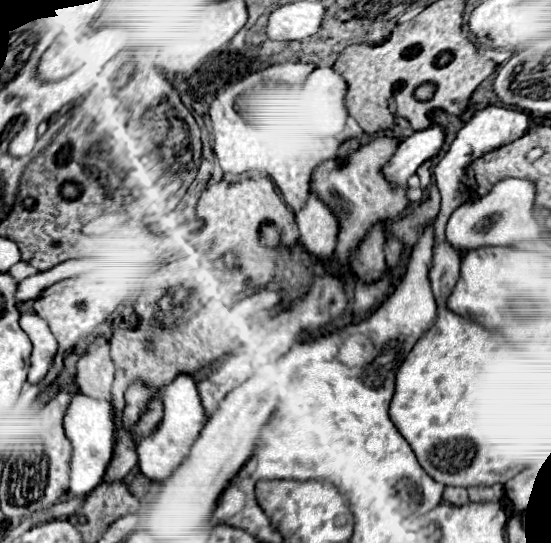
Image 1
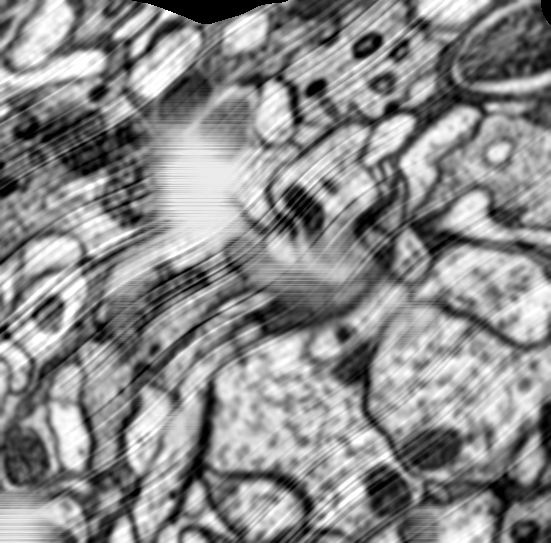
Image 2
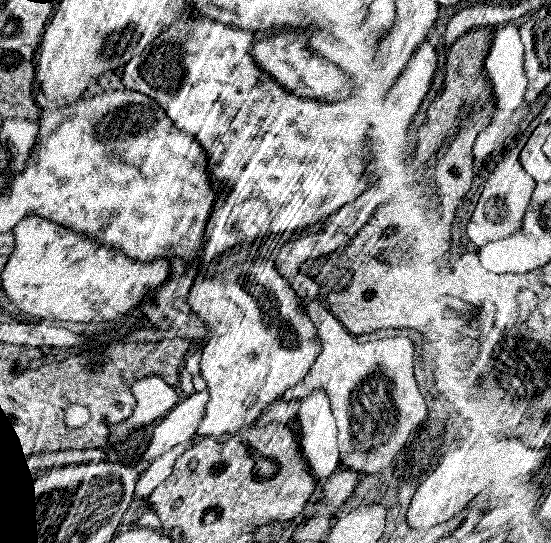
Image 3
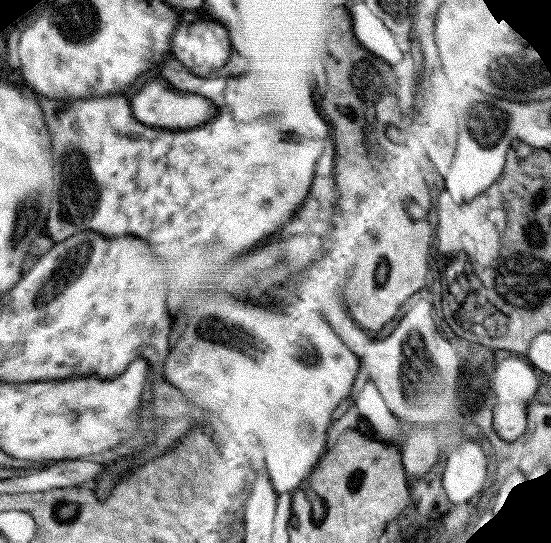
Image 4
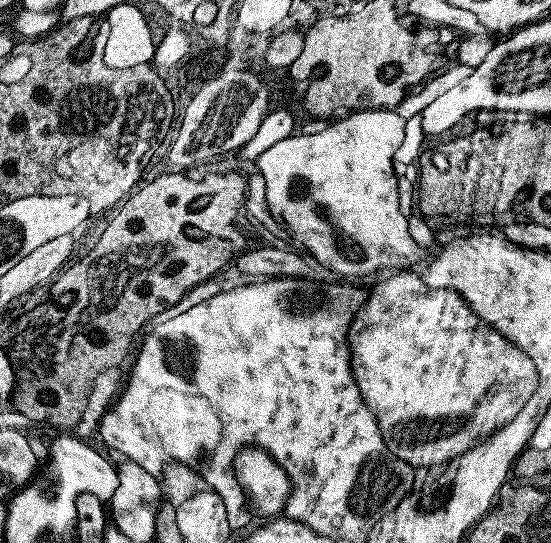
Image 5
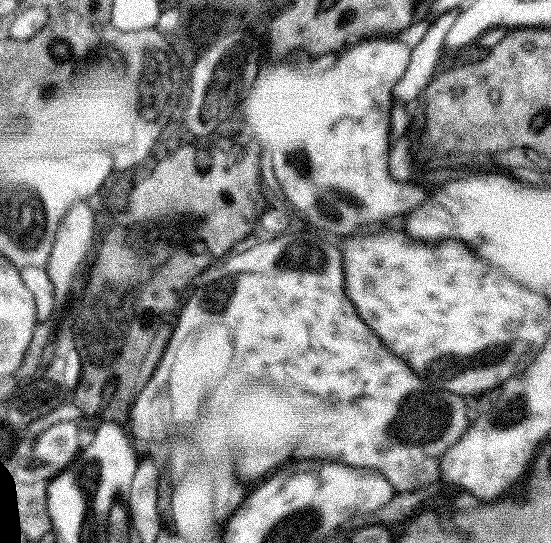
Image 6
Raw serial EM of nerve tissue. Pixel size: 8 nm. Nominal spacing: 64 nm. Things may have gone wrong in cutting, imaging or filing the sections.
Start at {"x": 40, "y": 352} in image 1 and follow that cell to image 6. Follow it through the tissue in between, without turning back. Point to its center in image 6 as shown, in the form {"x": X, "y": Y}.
{"x": 43, "y": 289}

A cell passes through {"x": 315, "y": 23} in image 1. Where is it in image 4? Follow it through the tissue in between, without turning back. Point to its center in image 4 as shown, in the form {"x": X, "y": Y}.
{"x": 464, "y": 474}

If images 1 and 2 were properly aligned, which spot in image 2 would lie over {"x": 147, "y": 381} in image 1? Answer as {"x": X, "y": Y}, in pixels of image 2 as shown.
{"x": 118, "y": 384}

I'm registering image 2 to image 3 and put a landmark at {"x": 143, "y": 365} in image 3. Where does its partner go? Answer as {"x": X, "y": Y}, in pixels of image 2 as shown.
{"x": 423, "y": 198}

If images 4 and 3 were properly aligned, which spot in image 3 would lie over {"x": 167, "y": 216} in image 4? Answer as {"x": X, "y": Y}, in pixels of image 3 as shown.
{"x": 243, "y": 155}

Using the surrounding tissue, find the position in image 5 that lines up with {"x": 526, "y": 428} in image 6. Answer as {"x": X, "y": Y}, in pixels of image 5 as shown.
{"x": 451, "y": 511}

